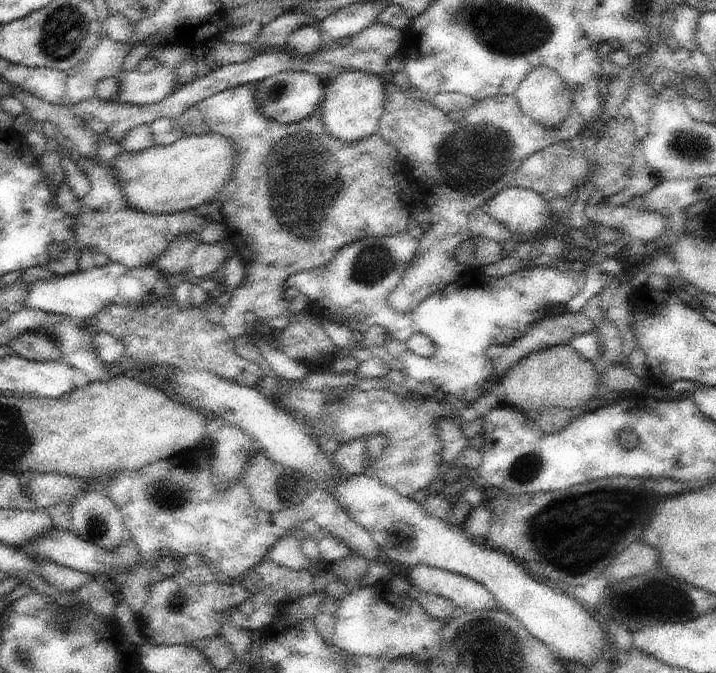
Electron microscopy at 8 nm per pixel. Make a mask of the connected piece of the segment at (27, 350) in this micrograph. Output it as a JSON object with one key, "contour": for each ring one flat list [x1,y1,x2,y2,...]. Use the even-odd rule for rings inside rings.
{"contour":[[22,332,9,346,16,355,38,362,52,362,62,358,60,346,46,332]]}

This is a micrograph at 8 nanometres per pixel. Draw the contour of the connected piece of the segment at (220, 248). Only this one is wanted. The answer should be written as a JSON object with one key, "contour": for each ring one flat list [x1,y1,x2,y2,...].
{"contour":[[200,242,190,258,189,275,198,278,219,277,226,261,226,250,221,242,218,244]]}

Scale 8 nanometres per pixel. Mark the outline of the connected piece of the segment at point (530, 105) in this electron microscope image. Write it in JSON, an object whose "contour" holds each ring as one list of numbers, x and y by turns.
{"contour":[[548,67,532,70,515,94,520,108,546,128,562,129,569,110,574,108,574,92,562,76]]}

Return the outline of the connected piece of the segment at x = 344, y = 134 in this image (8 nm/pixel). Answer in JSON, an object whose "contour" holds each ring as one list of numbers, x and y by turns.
{"contour":[[359,70,337,72,325,89,325,98,320,107,322,122,332,136,342,142,356,142,366,140,379,131,386,92,385,82,380,75]]}

